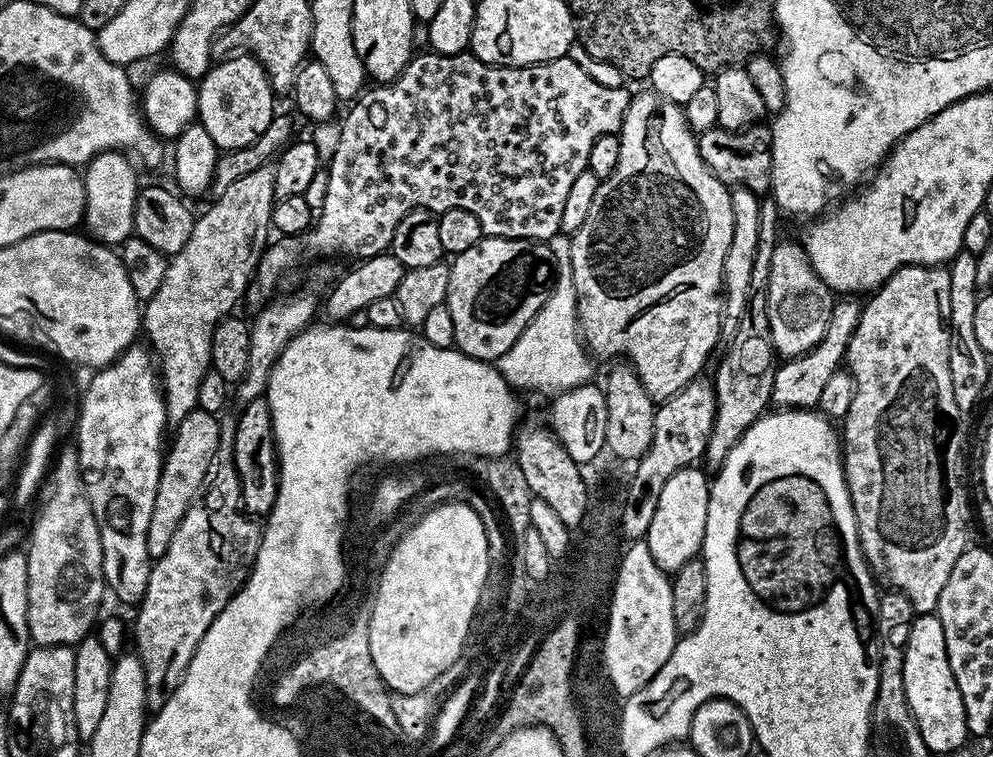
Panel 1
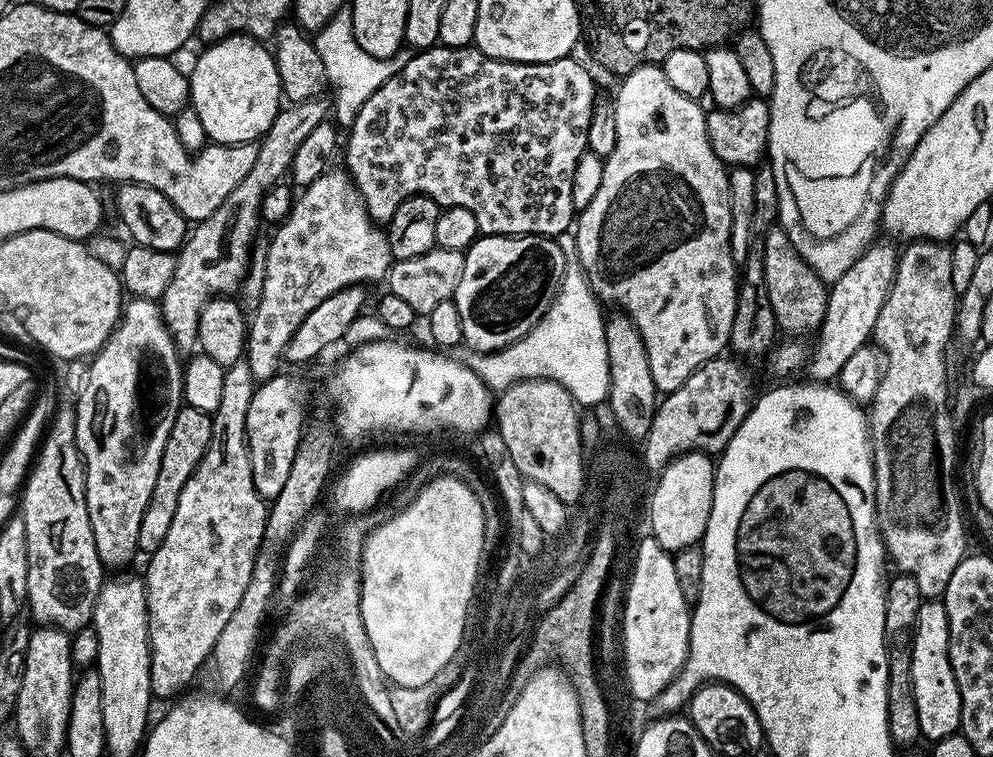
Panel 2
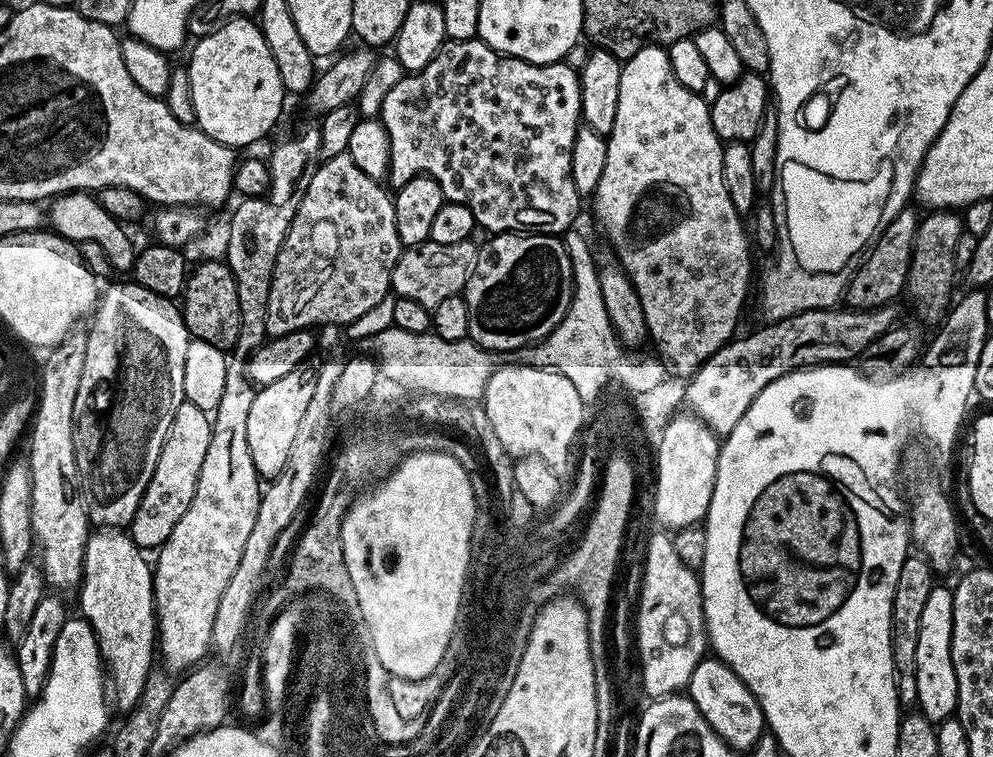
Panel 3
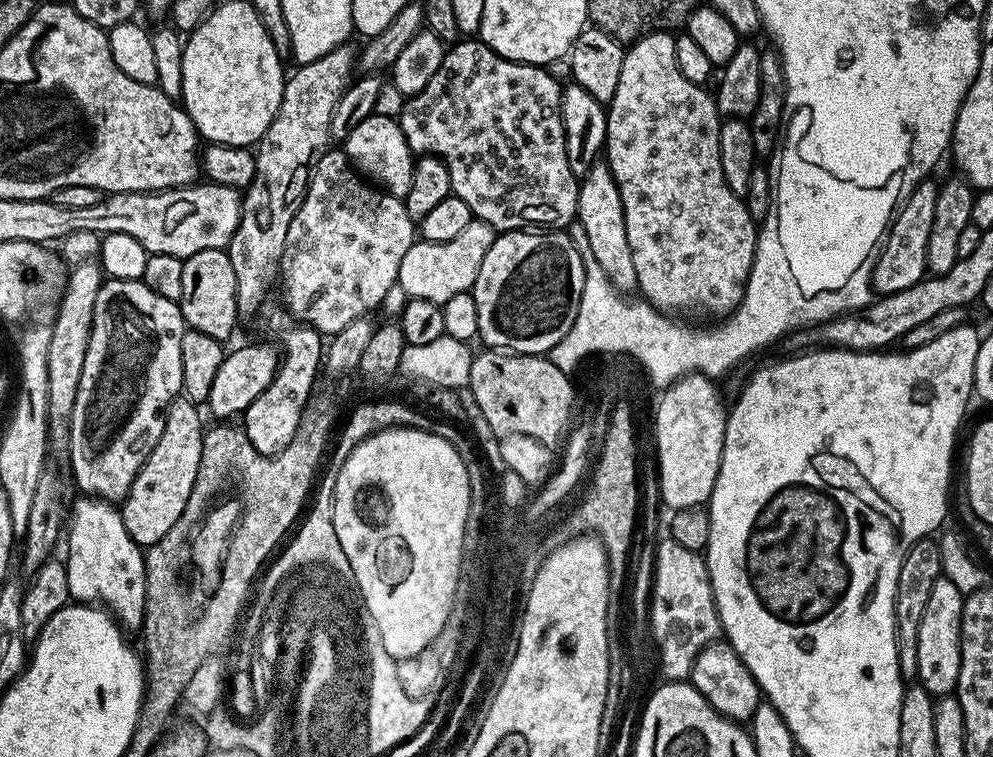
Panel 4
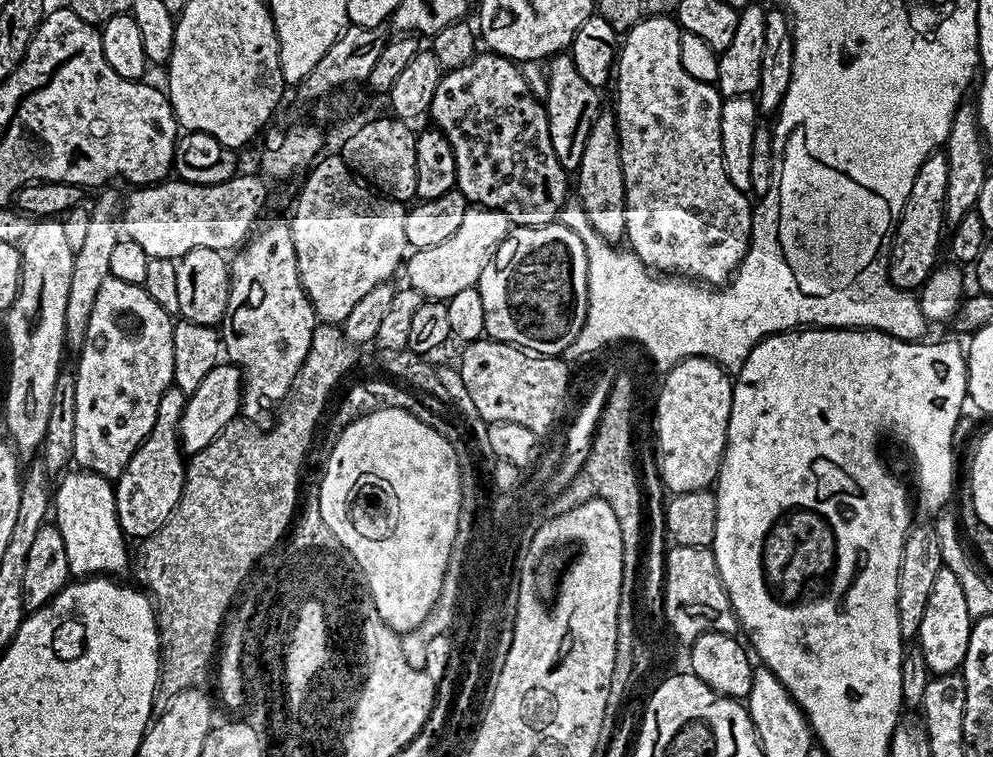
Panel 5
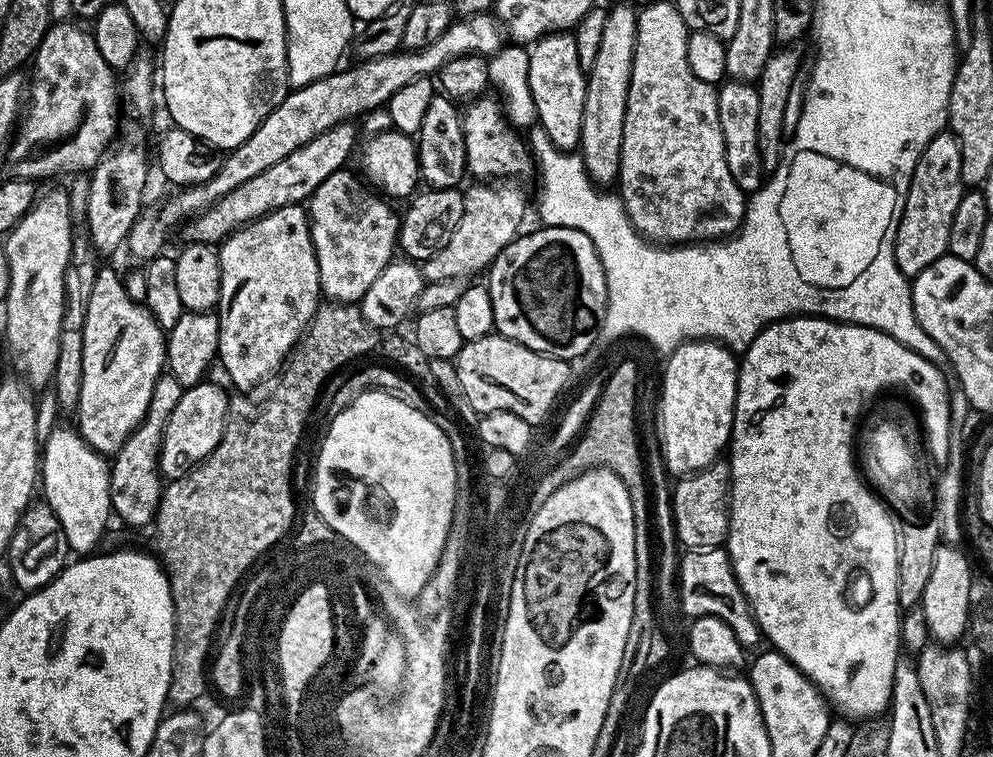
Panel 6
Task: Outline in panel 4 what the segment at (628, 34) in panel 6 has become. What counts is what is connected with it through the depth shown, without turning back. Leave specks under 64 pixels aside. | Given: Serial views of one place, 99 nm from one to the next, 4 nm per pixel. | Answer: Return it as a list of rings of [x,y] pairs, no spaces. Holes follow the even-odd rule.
[[[606,162],[590,166],[590,170],[579,181],[576,220],[586,230],[590,250],[602,266],[602,274],[610,281],[617,292],[632,294],[637,291],[638,274],[634,270],[634,254],[630,254],[630,238],[626,238],[626,218],[622,210],[622,196],[618,194],[618,184]]]

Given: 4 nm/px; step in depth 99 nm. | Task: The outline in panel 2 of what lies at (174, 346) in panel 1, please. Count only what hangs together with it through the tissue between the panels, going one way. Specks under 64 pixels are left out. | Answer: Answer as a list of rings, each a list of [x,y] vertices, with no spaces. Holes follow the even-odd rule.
[[[323,95],[297,104],[285,103],[259,141],[258,158],[254,158],[250,174],[246,174],[246,178],[242,178],[242,182],[230,190],[226,202],[222,202],[222,206],[218,206],[210,218],[199,221],[189,231],[184,247],[179,249],[176,256],[174,278],[170,278],[166,294],[162,294],[158,301],[160,317],[181,353],[192,354],[197,351],[200,342],[198,318],[209,300],[227,297],[235,288],[237,291],[243,285],[250,253],[257,243],[256,231],[262,225],[260,207],[264,193],[275,188],[289,175],[294,154],[298,154],[298,146],[302,146],[302,141],[310,138],[311,132],[325,123],[329,116],[330,104]]]

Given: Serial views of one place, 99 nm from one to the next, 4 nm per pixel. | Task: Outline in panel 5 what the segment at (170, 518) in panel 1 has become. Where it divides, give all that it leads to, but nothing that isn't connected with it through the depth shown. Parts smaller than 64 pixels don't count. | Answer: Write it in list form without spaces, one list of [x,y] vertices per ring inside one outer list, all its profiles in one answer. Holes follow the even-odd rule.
[[[178,387],[167,388],[158,402],[158,418],[150,434],[134,450],[126,470],[114,481],[116,517],[125,537],[139,542],[166,526],[166,518],[174,514],[184,489],[186,453],[180,446],[180,423],[186,410],[189,393]]]

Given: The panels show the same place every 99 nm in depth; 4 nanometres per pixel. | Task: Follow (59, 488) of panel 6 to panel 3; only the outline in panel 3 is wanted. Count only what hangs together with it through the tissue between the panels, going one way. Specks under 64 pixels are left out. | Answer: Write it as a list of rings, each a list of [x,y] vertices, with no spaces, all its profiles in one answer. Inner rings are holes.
[[[96,530],[89,535],[84,555],[84,579],[78,589],[80,595],[79,615],[88,621],[92,633],[100,647],[100,659],[106,669],[110,681],[110,696],[121,708],[121,713],[127,714],[142,698],[142,686],[146,686],[146,678],[154,670],[152,655],[158,652],[158,629],[156,627],[156,599],[152,593],[152,573],[154,571],[150,560],[137,546],[131,535],[124,530]]]

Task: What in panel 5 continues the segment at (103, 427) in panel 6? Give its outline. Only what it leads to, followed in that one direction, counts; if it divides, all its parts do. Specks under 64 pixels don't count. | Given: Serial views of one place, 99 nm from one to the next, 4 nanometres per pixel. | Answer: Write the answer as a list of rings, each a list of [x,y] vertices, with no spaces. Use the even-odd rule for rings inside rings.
[[[110,278],[102,282],[90,326],[86,330],[84,347],[79,349],[80,365],[74,368],[77,384],[77,405],[74,415],[73,461],[83,471],[93,472],[115,481],[126,470],[134,450],[150,434],[158,418],[158,402],[167,388],[173,387],[174,374],[173,317],[139,284],[127,284]]]

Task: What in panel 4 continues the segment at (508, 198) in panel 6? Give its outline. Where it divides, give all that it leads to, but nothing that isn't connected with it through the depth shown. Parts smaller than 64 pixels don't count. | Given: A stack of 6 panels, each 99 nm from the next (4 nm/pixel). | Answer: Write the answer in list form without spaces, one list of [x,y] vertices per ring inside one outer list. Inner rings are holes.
[[[474,218],[470,222],[470,226],[466,226],[466,230],[462,230],[462,234],[450,238],[450,242],[430,242],[423,238],[417,239],[403,255],[402,264],[398,267],[396,284],[399,290],[401,288],[405,292],[403,294],[405,297],[426,298],[426,302],[434,302],[441,306],[450,302],[450,298],[454,298],[454,294],[471,292],[474,282],[478,278],[478,270],[482,266],[482,258],[486,258],[486,250],[490,250],[497,235],[496,229],[490,227],[486,222]]]

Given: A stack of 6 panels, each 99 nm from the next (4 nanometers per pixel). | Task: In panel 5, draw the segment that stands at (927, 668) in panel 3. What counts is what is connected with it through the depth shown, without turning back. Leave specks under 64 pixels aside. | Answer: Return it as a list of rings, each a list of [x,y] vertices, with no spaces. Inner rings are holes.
[[[940,568],[938,578],[934,578],[934,587],[930,590],[930,602],[926,602],[926,614],[922,614],[918,637],[918,647],[926,658],[929,673],[945,676],[948,672],[956,672],[963,665],[973,619],[966,610],[966,594],[962,594],[960,577],[948,568]]]

